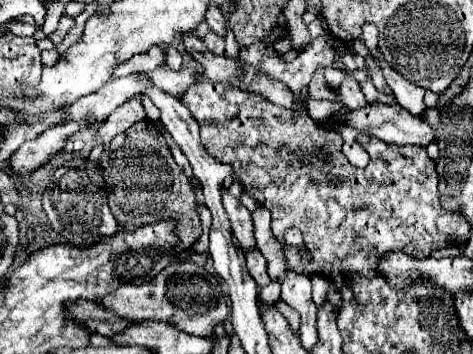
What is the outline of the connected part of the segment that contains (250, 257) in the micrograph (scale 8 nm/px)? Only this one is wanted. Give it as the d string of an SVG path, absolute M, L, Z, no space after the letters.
M259 246L251 248L251 252L247 252L245 256L247 256L247 270L255 278L257 286L259 288L267 286L271 282L271 278L267 274L267 260L263 260L263 254L259 252Z

